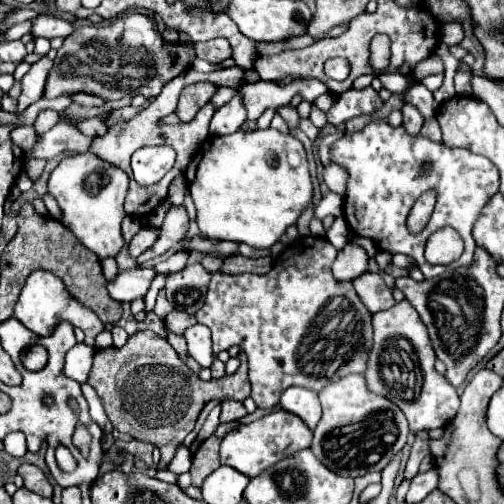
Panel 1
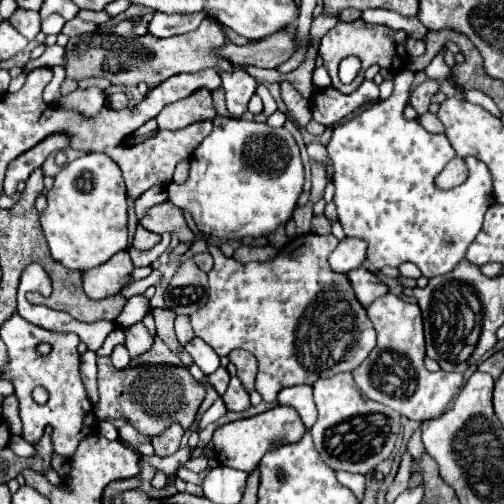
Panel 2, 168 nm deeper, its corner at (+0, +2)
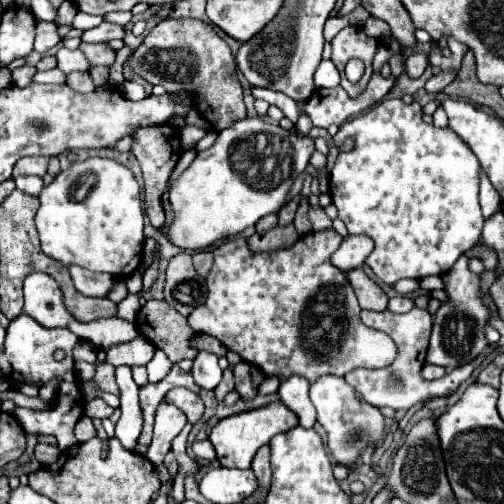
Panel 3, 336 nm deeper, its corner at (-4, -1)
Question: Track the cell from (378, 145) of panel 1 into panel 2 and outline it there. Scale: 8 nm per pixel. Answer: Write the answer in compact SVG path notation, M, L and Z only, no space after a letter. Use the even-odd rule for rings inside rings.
M403 69L395 75L393 93L389 99L371 105L353 119L337 125L333 137L327 145L329 157L335 167L335 205L339 213L339 223L343 225L347 237L359 237L367 241L367 259L375 269L385 265L401 265L403 261L415 263L425 277L437 277L449 273L461 259L483 225L483 215L489 209L489 197L493 195L493 177L489 167L477 157L465 157L467 181L449 191L439 191L433 179L443 171L447 161L455 159L457 153L449 145L445 135L435 135L425 131L419 121L403 119L403 107L409 103L409 87L413 83L413 71Z

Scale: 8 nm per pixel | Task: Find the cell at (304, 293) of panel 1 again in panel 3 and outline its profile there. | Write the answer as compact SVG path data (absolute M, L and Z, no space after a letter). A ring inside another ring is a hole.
M331 228L301 236L291 248L273 252L253 252L247 238L235 236L221 242L213 254L215 262L209 270L207 300L189 314L189 326L199 334L217 338L227 350L237 352L245 362L257 366L265 376L279 376L281 382L289 374L301 374L315 382L323 374L345 376L355 368L387 368L397 356L397 346L389 336L367 328L359 320L357 296L347 282L343 270L331 264L331 254L341 246L341 236Z

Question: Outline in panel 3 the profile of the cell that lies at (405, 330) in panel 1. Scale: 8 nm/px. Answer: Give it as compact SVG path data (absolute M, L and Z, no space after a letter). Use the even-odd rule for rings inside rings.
M413 308L407 314L393 314L389 310L385 312L361 312L361 322L373 330L381 330L385 332L395 344L397 344L397 360L389 366L389 368L381 368L381 370L367 370L367 368L357 368L347 372L343 378L349 386L353 386L365 402L369 402L371 406L389 406L389 408L413 408L419 402L427 402L431 398L437 396L445 396L449 390L455 390L461 386L461 382L465 382L471 376L471 372L481 366L481 362L495 350L495 346L487 346L487 350L477 356L473 362L467 362L455 370L448 371L445 376L429 382L425 378L421 378L421 368L425 364L425 354L427 354L427 346L429 346L429 336L431 336L431 326L433 326L433 318L427 310L419 310Z

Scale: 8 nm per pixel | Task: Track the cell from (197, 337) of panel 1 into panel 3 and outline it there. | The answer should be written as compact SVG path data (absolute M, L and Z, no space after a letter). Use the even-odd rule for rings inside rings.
M201 350L197 354L197 358L193 360L191 374L193 374L199 388L215 390L215 386L221 382L221 368L217 364L217 356L211 354L211 352Z

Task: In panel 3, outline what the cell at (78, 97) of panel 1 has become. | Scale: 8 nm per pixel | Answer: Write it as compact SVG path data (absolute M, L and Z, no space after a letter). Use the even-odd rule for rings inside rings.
M93 66L89 72L91 72L91 76L93 76L95 86L107 84L107 80L109 80L109 68L107 68L107 66Z

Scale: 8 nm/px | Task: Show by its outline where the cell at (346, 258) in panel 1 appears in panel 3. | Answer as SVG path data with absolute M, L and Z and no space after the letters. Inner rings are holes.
M347 236L343 238L343 244L333 252L331 262L341 268L343 272L349 272L353 268L363 266L365 258L373 250L373 240L369 236Z

